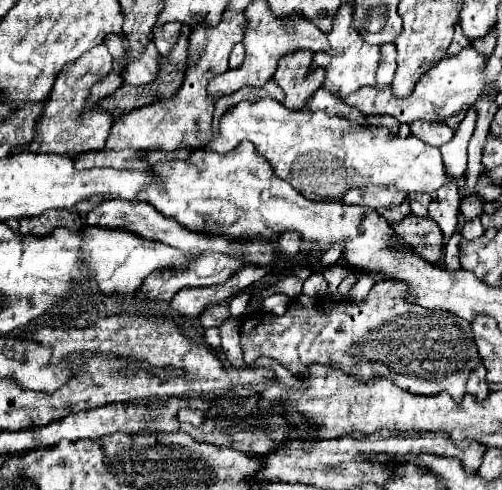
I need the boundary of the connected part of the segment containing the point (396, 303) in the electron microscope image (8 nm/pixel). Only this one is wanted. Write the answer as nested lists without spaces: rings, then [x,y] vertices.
[[[379,280],[375,288],[369,292],[369,296],[363,302],[351,302],[351,300],[333,300],[333,298],[311,298],[311,296],[299,296],[297,302],[293,300],[283,316],[265,314],[263,310],[251,312],[247,320],[243,320],[241,326],[241,346],[243,346],[243,358],[245,364],[253,364],[257,358],[267,356],[283,364],[291,374],[303,376],[311,364],[329,364],[333,368],[341,368],[351,376],[357,376],[361,380],[373,380],[373,378],[389,378],[399,388],[413,392],[413,394],[439,394],[441,390],[449,392],[455,402],[461,402],[465,396],[465,382],[469,378],[469,372],[479,362],[479,352],[473,342],[471,324],[463,318],[457,318],[451,312],[443,310],[429,310],[415,302],[407,300],[407,286],[397,280]]]

